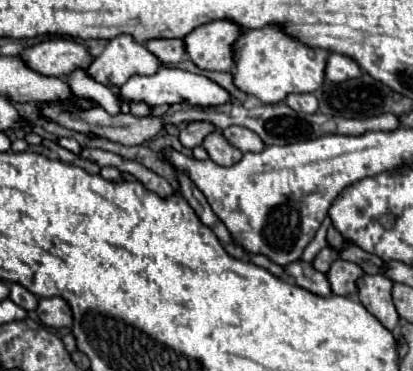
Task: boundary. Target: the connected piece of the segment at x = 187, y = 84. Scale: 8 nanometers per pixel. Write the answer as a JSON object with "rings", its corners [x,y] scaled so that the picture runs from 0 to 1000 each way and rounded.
{"rings":[[[390,181],[370,202],[322,202],[303,229],[288,235],[288,261],[293,261],[288,272],[351,278],[361,288],[419,283],[419,278],[462,278],[462,283],[487,283],[487,288],[516,288],[516,283],[540,283],[540,278],[559,272],[550,245],[535,240],[511,213],[443,191],[443,186],[409,186],[409,181]]]}

